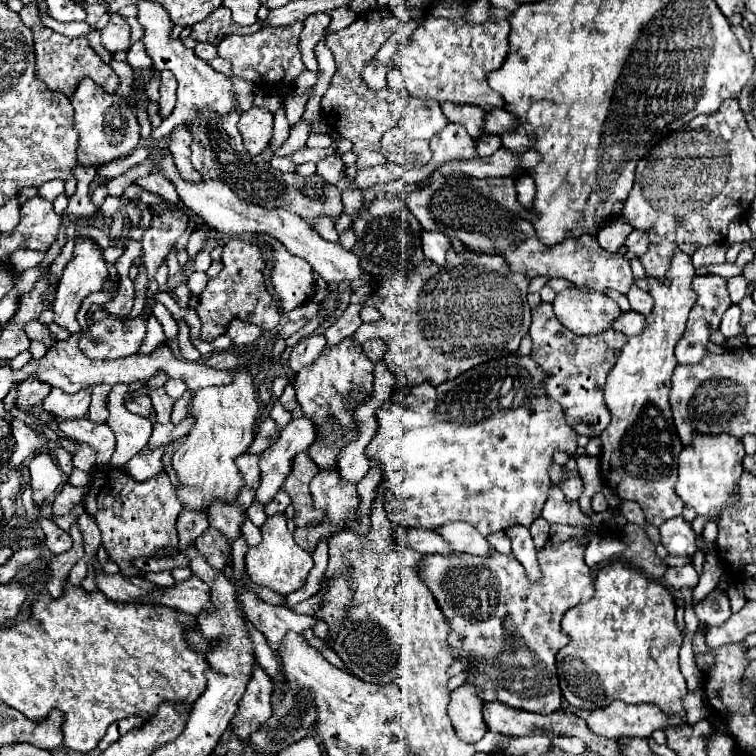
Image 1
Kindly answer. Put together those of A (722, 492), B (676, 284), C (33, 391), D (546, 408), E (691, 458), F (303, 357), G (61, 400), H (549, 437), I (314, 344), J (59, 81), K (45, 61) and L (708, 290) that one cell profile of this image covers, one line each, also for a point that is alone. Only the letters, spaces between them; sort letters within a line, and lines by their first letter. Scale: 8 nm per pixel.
A E
B
C
D H
F I
G
J K
L

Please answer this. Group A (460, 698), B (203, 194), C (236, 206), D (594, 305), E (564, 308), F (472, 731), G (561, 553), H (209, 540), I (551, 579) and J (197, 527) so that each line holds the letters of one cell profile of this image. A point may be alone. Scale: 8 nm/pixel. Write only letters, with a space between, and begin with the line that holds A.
A F
B C
D E
G I
H
J

